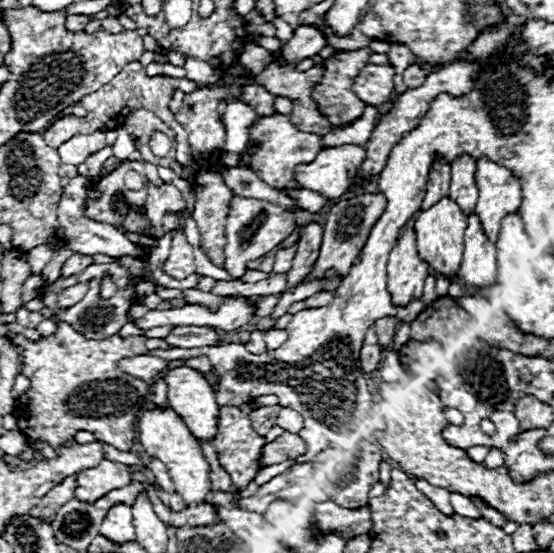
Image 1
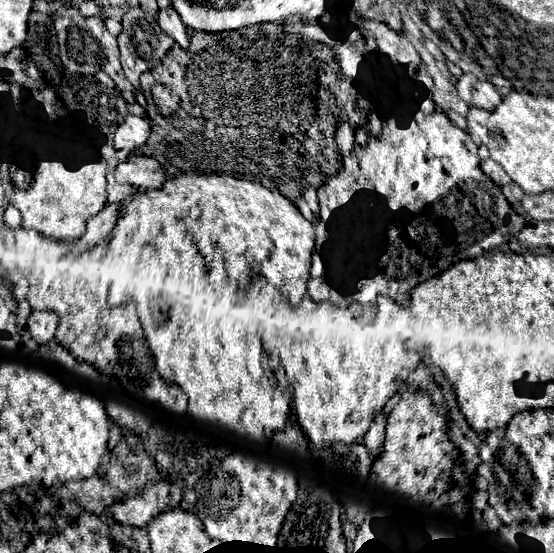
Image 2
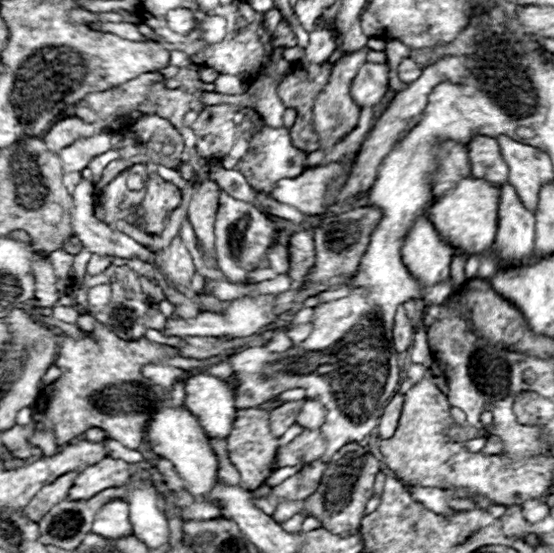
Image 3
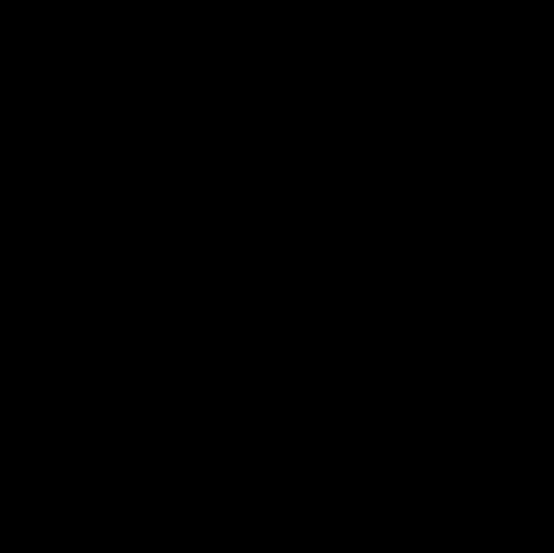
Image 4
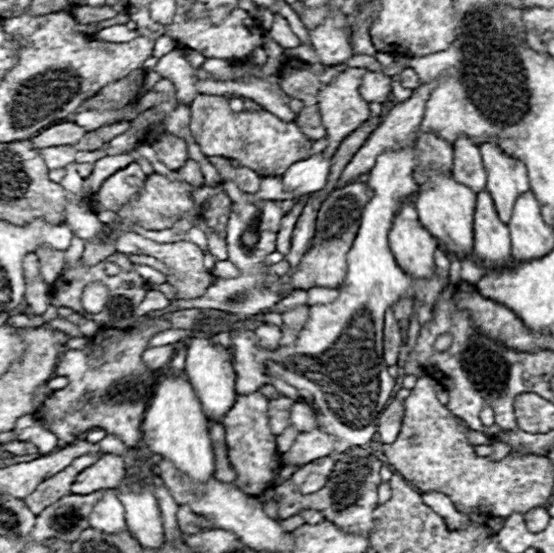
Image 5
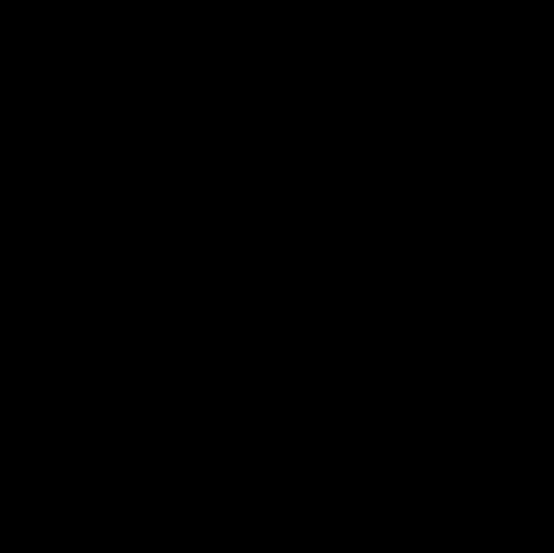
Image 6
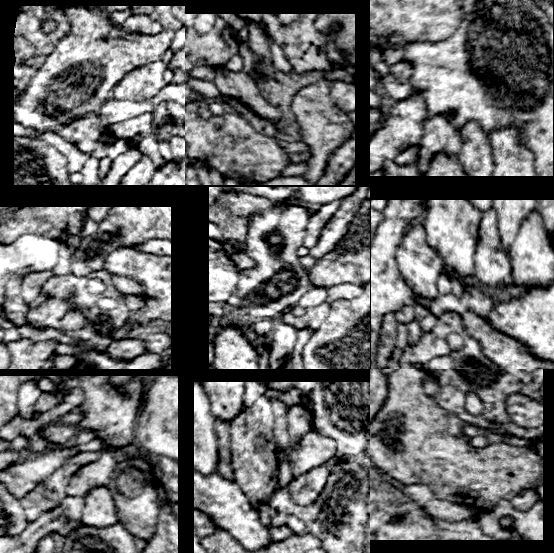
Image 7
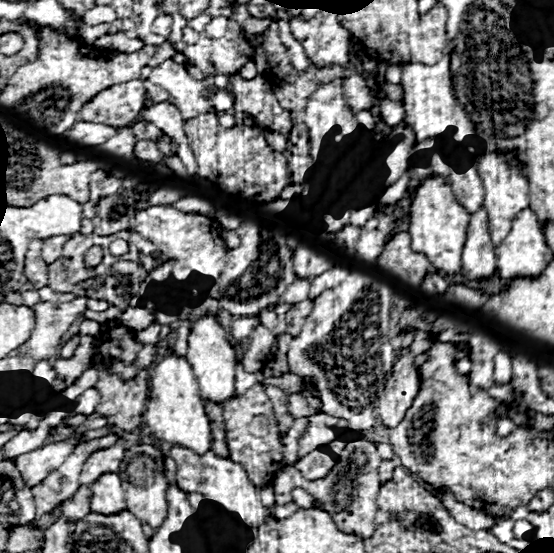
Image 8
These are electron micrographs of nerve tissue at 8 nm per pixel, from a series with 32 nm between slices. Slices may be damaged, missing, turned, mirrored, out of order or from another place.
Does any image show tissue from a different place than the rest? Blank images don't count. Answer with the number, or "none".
2

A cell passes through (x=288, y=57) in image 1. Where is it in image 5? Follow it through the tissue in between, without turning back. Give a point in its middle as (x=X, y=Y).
(x=330, y=43)

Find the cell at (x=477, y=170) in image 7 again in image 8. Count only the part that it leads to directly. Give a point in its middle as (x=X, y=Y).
(x=468, y=186)

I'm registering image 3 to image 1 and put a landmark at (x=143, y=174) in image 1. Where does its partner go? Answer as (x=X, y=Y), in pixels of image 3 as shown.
(x=145, y=174)

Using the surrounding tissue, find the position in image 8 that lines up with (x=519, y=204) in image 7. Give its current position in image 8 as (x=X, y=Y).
(x=511, y=205)

